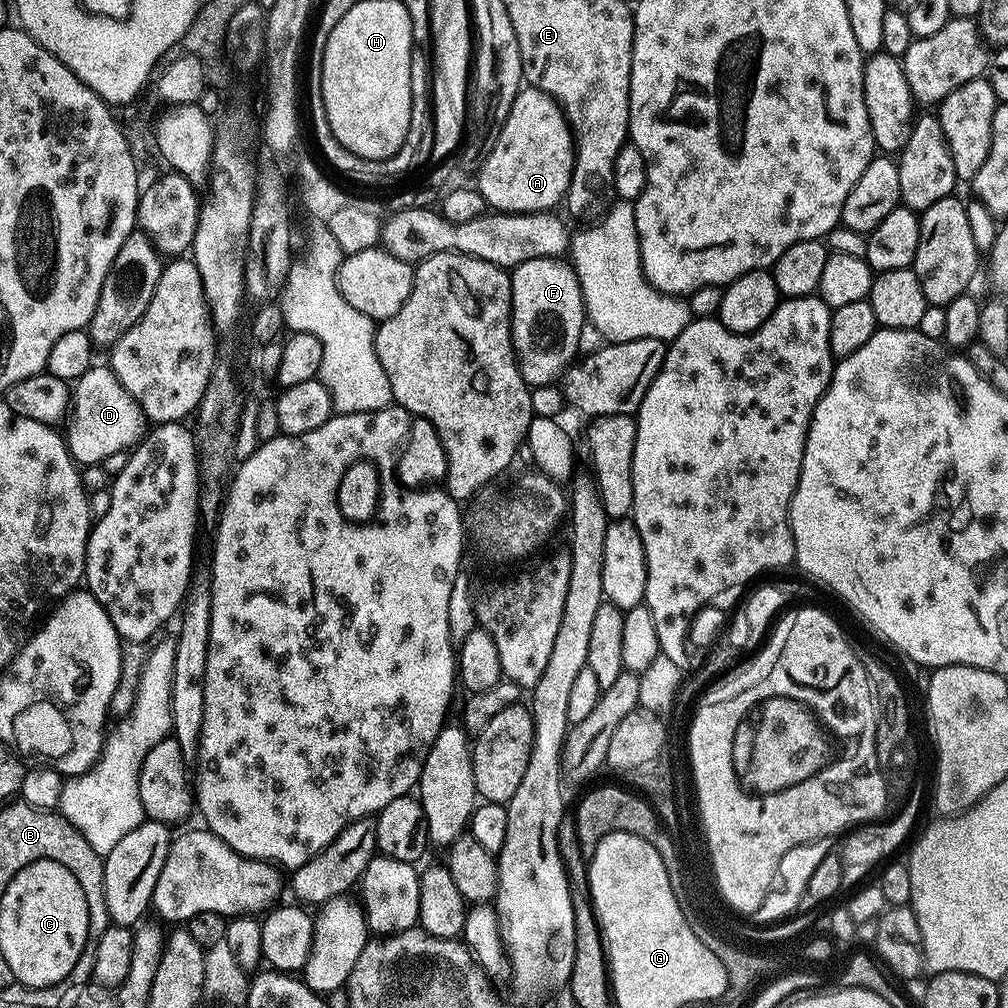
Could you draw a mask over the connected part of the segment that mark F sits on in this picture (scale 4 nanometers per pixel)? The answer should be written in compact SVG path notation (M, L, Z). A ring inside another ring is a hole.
M531 258L521 264L515 265L511 269L512 277L512 351L516 353L516 365L522 374L522 378L530 386L535 385L555 385L557 381L563 377L568 371L570 365L577 359L580 348L580 335L584 332L584 324L586 328L586 313L584 311L584 296L580 293L580 283L576 277L576 270L571 263L563 262L558 258Z

